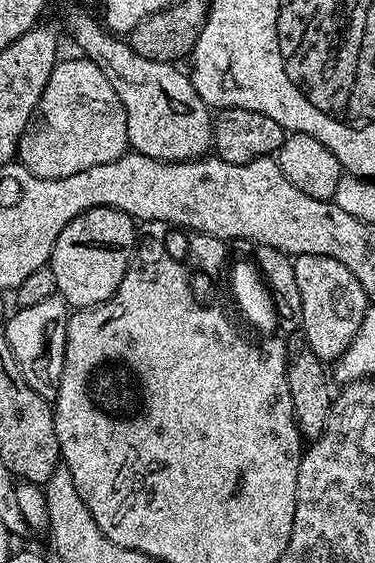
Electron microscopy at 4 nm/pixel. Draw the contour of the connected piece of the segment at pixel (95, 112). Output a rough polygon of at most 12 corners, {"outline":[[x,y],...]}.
{"outline":[[84,56],[54,66],[19,143],[39,180],[124,157],[125,109]]}

